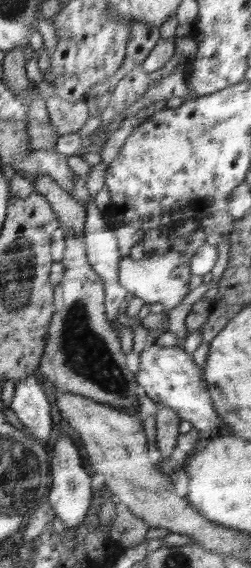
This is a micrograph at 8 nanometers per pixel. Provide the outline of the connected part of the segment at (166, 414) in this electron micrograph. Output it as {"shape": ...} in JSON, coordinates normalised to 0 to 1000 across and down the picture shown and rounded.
{"shape":[[[637,711],[625,715],[629,722],[618,734],[625,789],[645,806],[677,806],[701,789],[701,782],[709,782],[709,768],[717,768],[713,748],[725,739],[717,739],[705,725],[669,718],[669,715],[637,715]]]}

